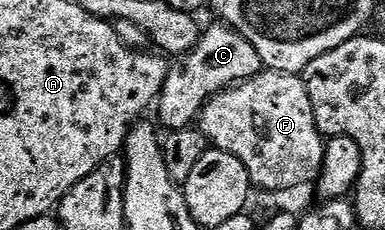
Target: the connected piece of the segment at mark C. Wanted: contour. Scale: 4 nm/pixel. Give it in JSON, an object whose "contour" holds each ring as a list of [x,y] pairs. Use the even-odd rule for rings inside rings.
{"contour":[[[215,24],[201,32],[200,40],[189,53],[173,60],[168,66],[166,83],[162,83],[162,91],[154,105],[155,112],[160,112],[159,124],[164,124],[165,130],[193,128],[211,97],[217,97],[223,89],[230,89],[265,72],[262,55],[254,51],[254,43],[250,43],[250,39],[229,25]]]}

